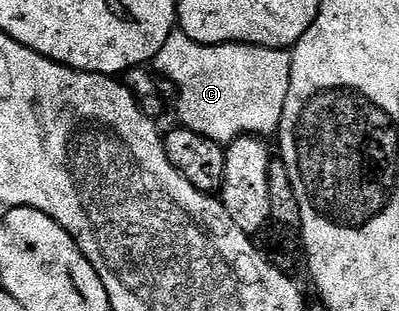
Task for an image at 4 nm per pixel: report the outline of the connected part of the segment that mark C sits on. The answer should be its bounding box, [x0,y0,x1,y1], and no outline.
[156,31,292,147]

